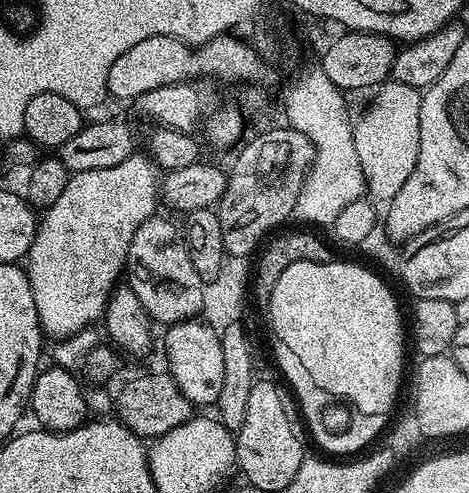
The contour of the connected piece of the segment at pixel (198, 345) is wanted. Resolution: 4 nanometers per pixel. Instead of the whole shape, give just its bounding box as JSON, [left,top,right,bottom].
[163,318,225,406]

